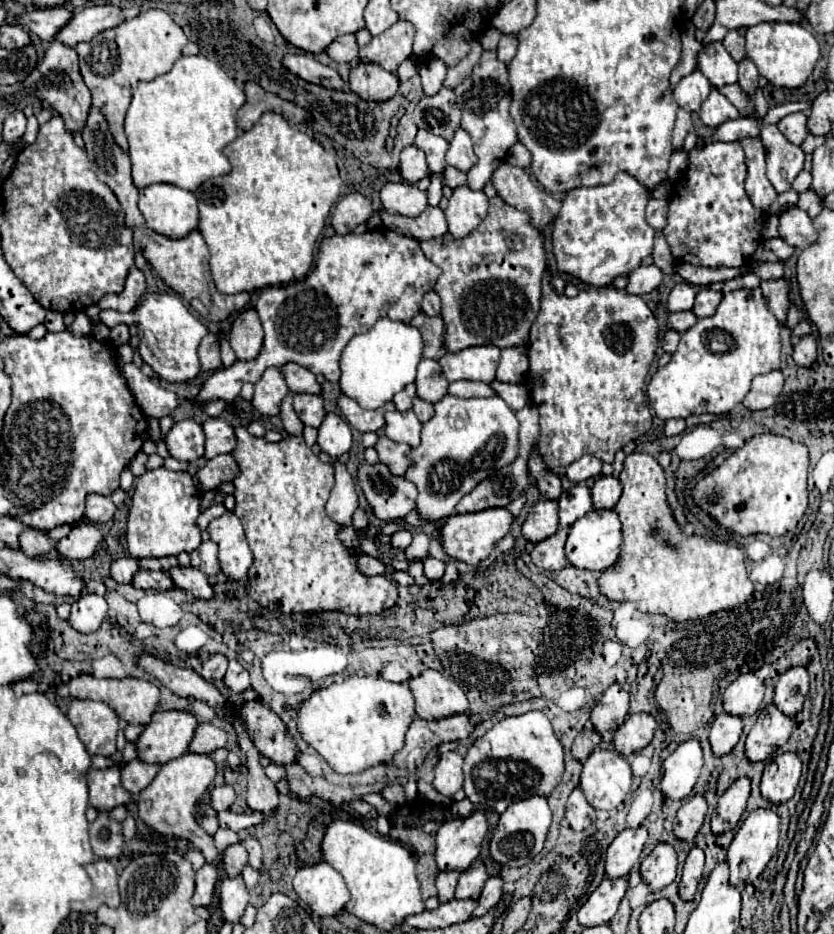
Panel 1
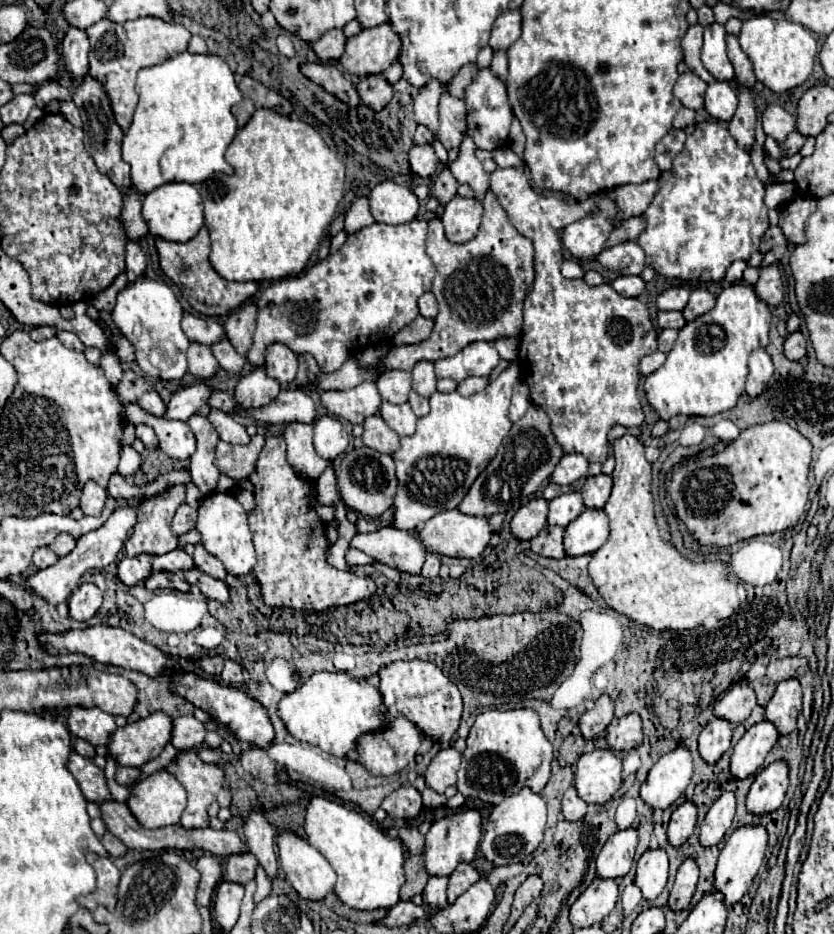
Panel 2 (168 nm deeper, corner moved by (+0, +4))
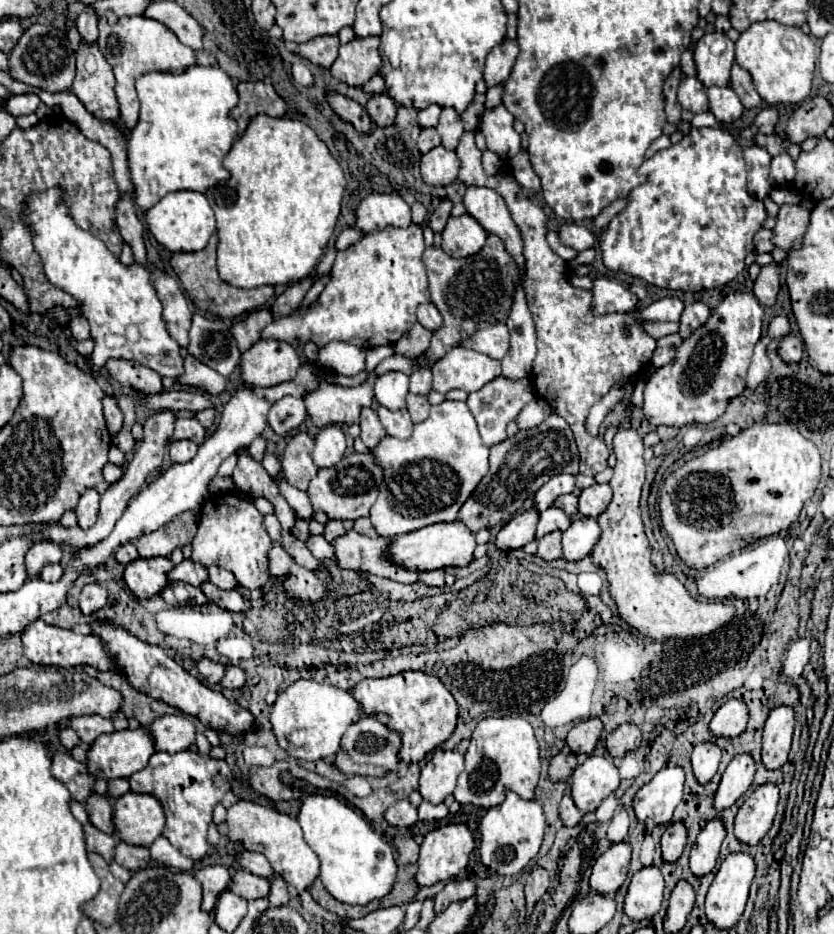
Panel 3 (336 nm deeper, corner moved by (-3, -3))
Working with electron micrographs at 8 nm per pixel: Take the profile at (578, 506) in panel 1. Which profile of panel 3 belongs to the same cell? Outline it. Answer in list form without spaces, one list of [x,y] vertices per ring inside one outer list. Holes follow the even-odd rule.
[[[550,506],[548,510],[544,510],[540,514],[538,526],[536,526],[536,538],[542,538],[544,534],[552,532],[552,530],[566,530],[570,526],[570,518],[564,514],[564,510]]]

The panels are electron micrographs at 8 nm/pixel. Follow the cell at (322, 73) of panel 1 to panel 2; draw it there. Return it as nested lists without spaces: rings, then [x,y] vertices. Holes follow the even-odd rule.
[[[305,61],[305,63],[301,63],[301,73],[305,77],[309,77],[313,83],[325,87],[325,91],[329,91],[331,95],[339,97],[341,101],[345,101],[349,105],[359,105],[361,103],[353,83],[347,81],[343,77],[343,73],[339,73],[339,69],[333,67],[331,63],[311,63],[311,61]]]

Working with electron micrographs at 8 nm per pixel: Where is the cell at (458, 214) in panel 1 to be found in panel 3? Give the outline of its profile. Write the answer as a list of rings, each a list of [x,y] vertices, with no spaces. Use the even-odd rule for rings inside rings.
[[[470,214],[448,218],[442,232],[442,250],[452,258],[474,256],[484,246],[486,236],[486,230]]]

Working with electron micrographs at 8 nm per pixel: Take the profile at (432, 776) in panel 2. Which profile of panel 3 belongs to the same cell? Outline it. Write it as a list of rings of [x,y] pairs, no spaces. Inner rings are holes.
[[[436,750],[418,778],[418,792],[430,804],[440,804],[454,792],[456,778],[464,770],[464,758],[454,750]]]

